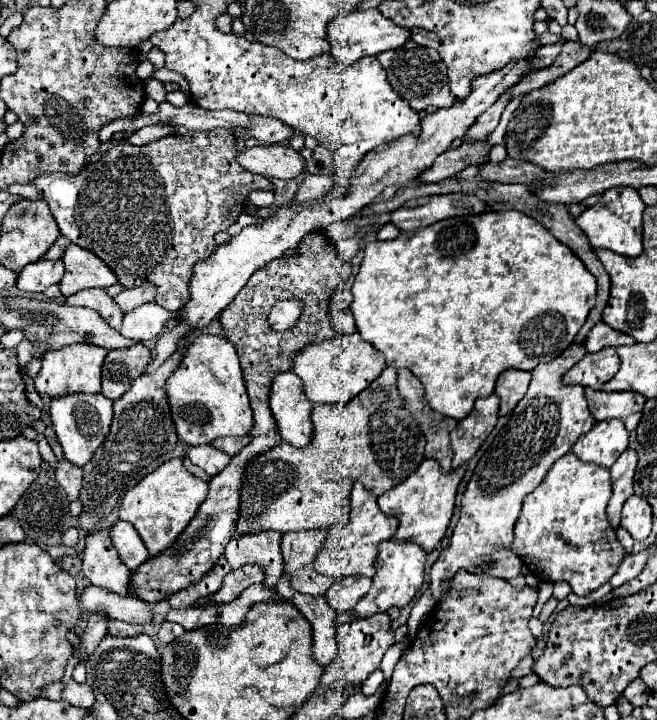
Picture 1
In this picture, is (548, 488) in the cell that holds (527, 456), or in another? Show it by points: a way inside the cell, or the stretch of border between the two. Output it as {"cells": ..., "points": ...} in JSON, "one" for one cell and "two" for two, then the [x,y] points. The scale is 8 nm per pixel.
{"cells":"two","points":[[514,531],[525,495],[528,495],[539,486],[539,483],[543,481],[549,469],[559,457],[563,457],[563,455],[570,452]]}

